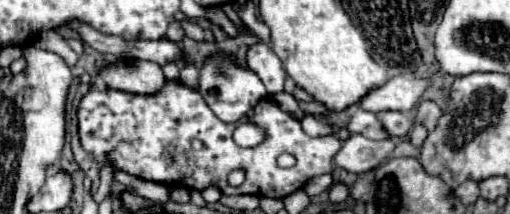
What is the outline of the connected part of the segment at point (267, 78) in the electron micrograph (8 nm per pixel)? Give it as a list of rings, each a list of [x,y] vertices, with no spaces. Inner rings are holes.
[[[257,43],[247,51],[247,63],[249,69],[257,73],[257,77],[263,81],[267,93],[279,93],[283,91],[285,83],[285,67],[281,59],[275,55],[271,45],[267,43]]]

